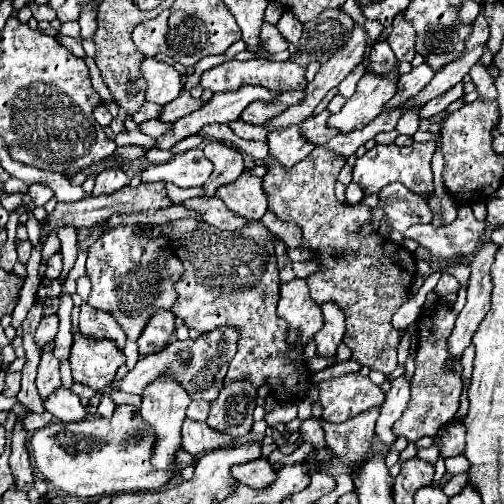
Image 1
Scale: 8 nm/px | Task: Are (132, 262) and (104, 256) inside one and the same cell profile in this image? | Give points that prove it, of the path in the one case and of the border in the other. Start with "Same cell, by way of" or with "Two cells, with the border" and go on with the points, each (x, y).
Same cell, by way of (118, 259)

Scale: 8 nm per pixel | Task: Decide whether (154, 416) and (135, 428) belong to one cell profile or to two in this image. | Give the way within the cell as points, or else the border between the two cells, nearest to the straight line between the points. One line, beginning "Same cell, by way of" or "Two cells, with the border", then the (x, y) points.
Two cells, with the border (139, 409), (141, 418), (150, 426), (150, 429), (152, 429), (151, 434), (154, 436), (152, 456), (150, 457), (151, 465)

